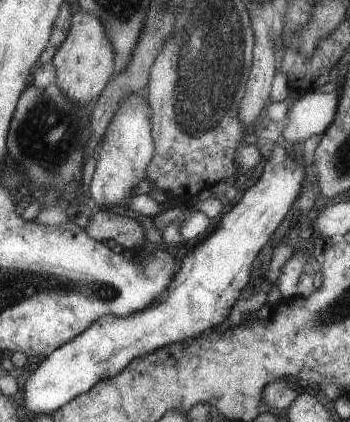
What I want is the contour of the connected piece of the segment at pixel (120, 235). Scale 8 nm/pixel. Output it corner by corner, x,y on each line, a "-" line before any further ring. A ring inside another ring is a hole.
100,209
92,215
83,229
95,241
112,239
115,244
127,249
138,248
146,242
143,227
133,217
116,215
107,209

